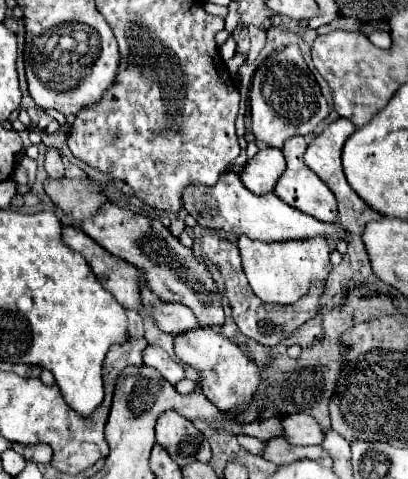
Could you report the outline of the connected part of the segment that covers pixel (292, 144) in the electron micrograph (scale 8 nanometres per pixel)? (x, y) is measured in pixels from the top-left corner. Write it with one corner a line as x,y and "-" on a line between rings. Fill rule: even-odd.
294,136
290,138
282,152
284,152
284,158
286,158
286,172
280,176
276,188
274,188
274,194
284,200
286,204
290,204
292,208
308,214
308,216
314,216
318,220
324,220
324,222
336,222
338,220
338,208
336,208
336,198
334,194
330,192
330,188
304,164
304,152
306,152
308,144
302,136

